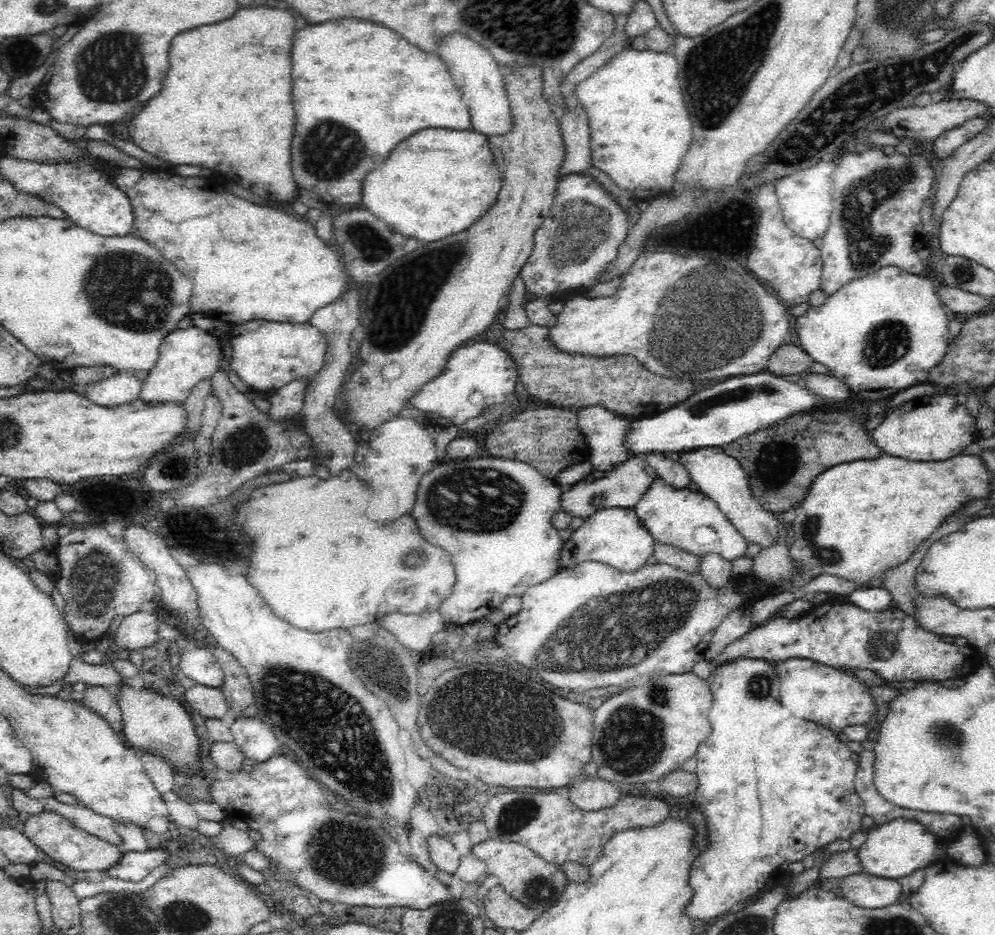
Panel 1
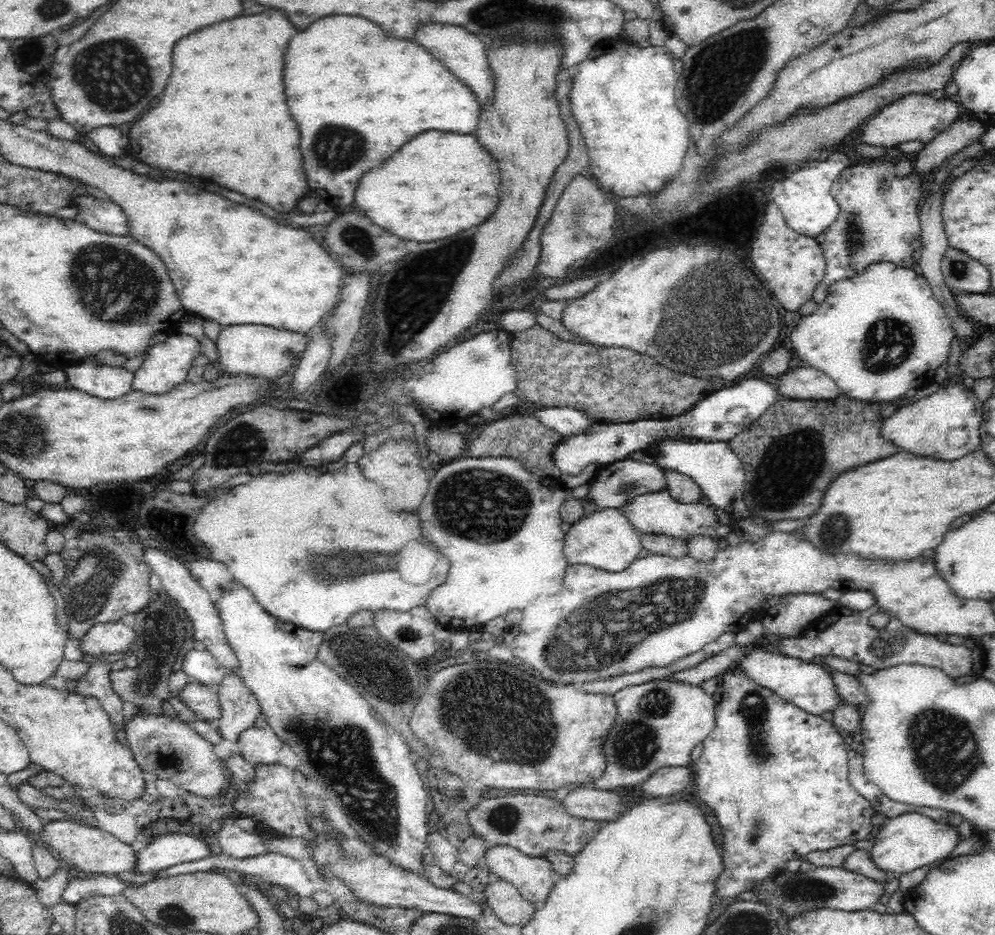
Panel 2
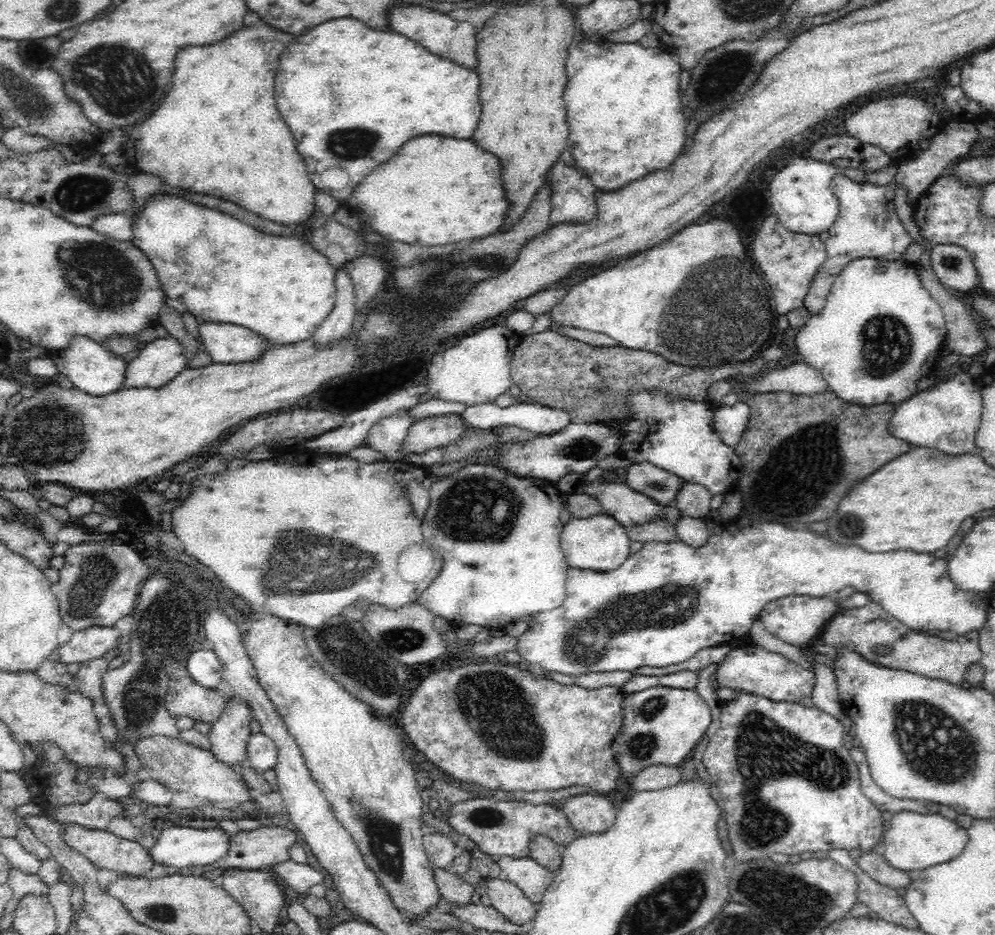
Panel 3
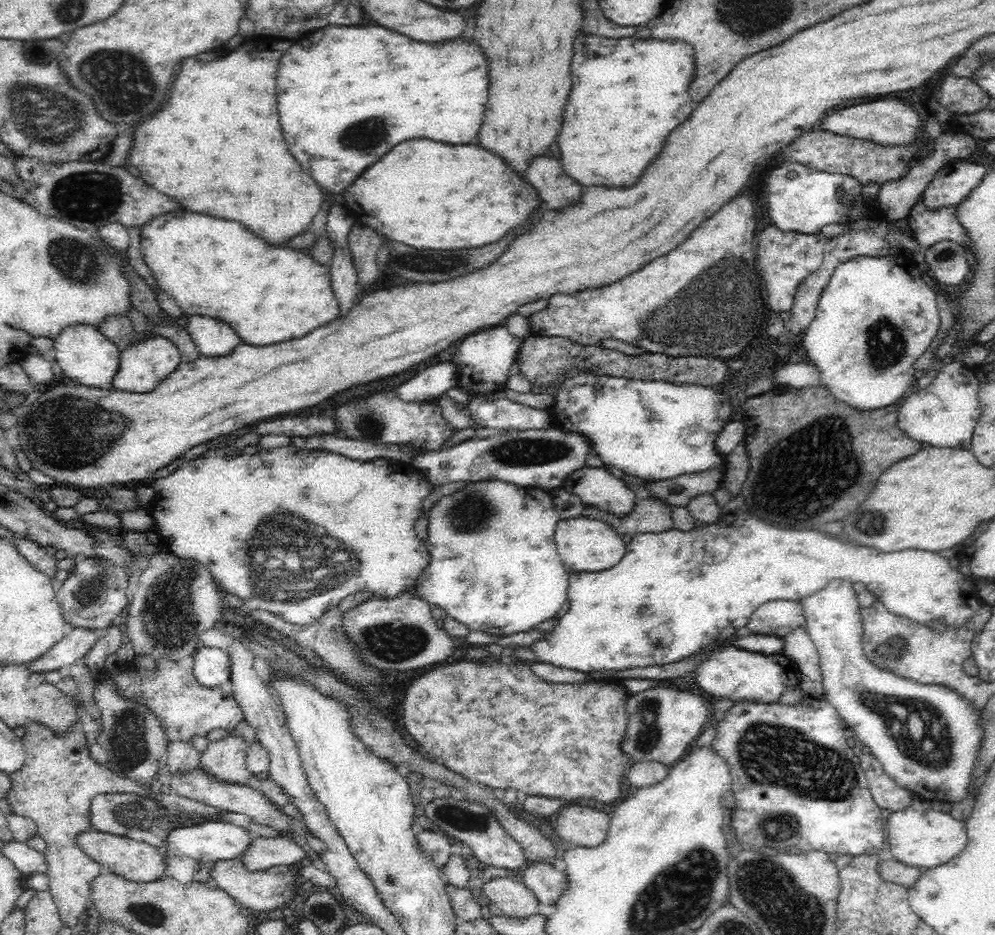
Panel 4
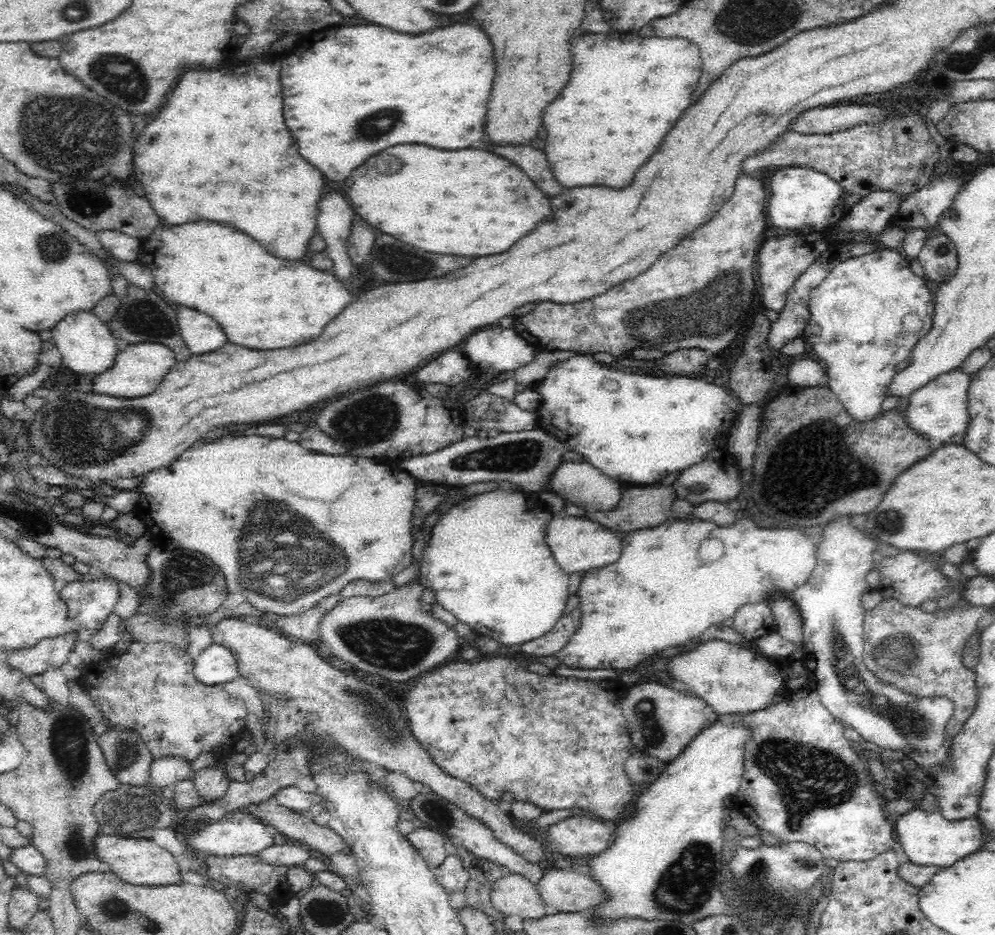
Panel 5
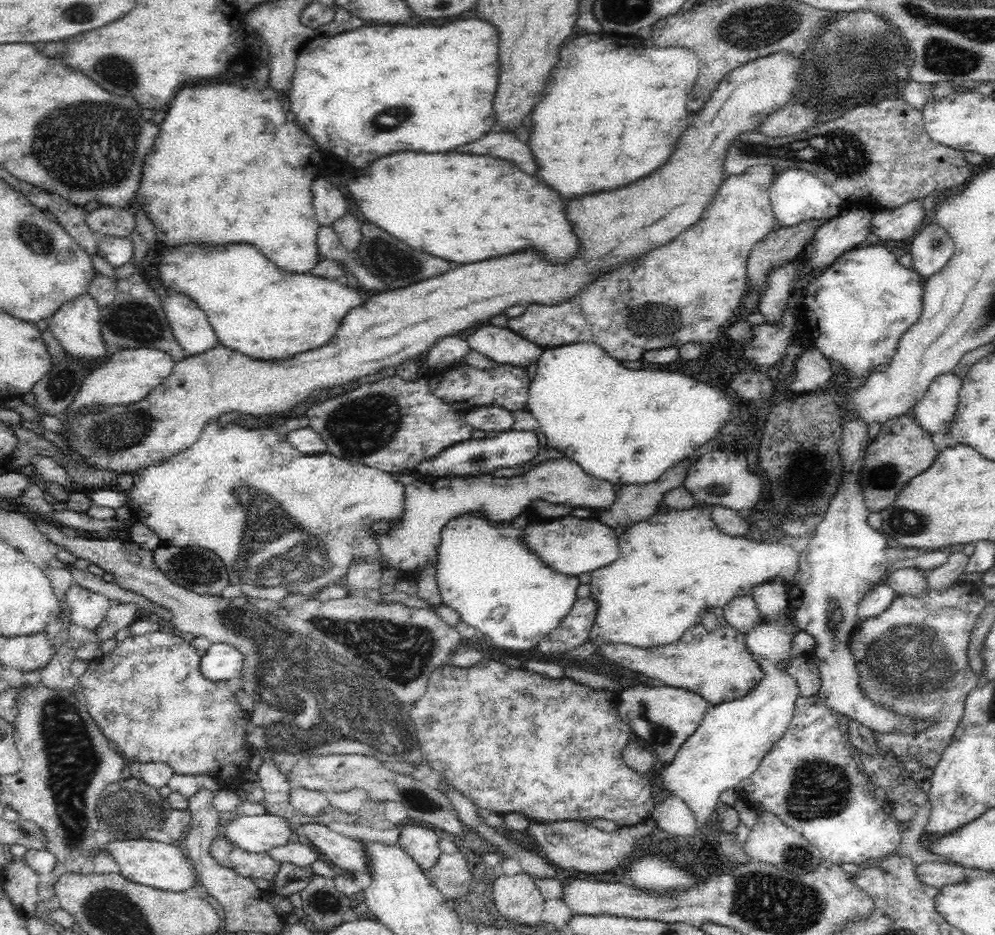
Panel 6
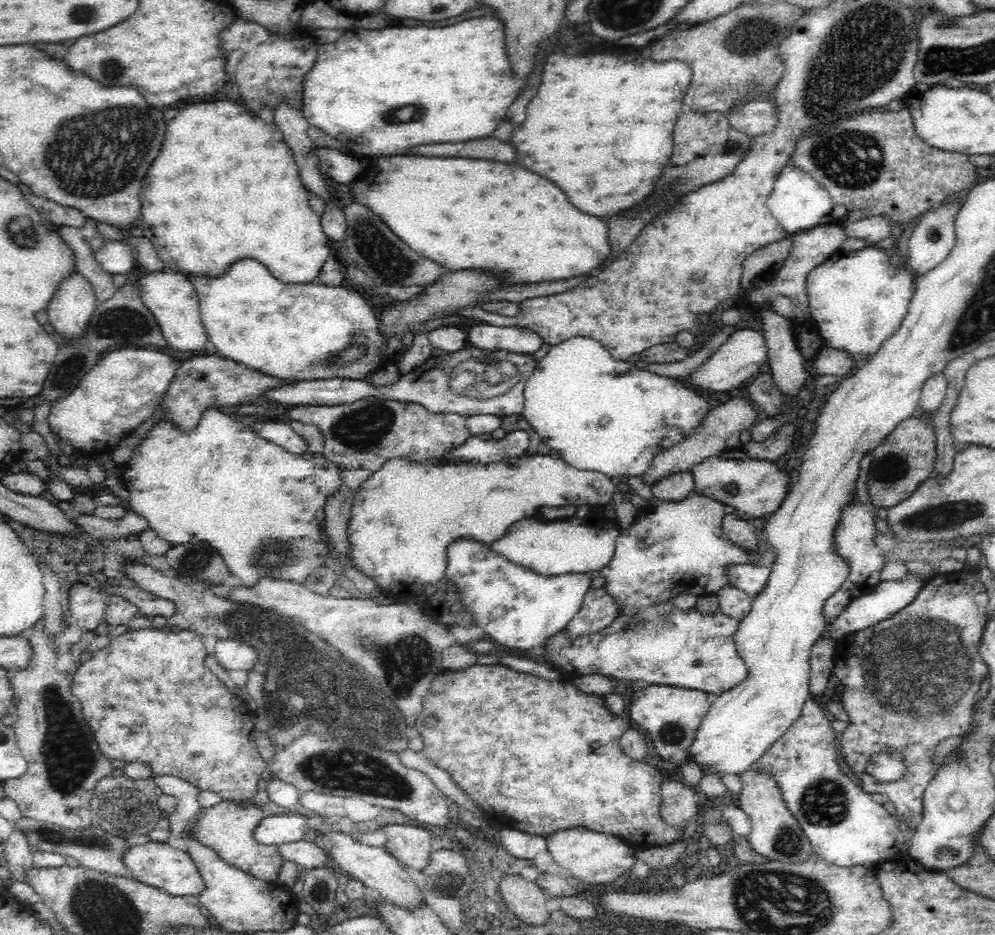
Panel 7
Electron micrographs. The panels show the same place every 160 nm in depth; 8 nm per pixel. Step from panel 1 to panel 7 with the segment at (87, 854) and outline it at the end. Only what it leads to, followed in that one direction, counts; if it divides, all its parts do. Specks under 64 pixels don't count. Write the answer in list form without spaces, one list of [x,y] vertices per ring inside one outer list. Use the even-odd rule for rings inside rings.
[[[148,841],[144,844],[128,846],[124,850],[124,865],[128,875],[138,882],[165,890],[172,896],[198,896],[204,890],[204,881],[189,854],[176,848],[173,842]]]

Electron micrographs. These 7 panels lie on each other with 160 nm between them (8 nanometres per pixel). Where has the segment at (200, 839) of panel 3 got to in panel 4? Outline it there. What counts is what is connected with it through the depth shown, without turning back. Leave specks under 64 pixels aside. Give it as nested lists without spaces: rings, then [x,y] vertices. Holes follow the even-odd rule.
[[[206,821],[204,824],[190,826],[190,828],[176,828],[170,830],[164,838],[166,842],[165,856],[189,856],[202,863],[216,863],[237,858],[250,842],[248,831],[231,823],[222,821]]]

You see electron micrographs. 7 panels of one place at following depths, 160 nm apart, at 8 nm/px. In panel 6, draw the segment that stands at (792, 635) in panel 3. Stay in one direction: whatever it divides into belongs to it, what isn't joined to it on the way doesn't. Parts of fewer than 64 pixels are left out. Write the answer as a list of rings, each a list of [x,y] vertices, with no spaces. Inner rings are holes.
[[[744,595],[740,598],[733,599],[724,611],[728,624],[744,636],[763,618],[763,616],[760,615],[758,605],[756,605],[753,596]]]

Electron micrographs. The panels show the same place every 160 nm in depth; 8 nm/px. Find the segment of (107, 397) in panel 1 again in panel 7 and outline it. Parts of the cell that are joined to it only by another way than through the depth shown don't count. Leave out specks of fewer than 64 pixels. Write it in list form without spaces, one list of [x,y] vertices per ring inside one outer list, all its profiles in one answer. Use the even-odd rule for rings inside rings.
[[[76,271],[59,284],[47,306],[50,324],[66,340],[81,337],[97,307],[90,281]]]

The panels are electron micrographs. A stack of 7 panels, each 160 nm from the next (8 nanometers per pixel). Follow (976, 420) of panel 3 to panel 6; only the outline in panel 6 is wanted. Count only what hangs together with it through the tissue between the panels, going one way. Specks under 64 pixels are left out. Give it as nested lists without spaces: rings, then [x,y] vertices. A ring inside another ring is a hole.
[[[953,371],[938,376],[931,382],[926,394],[913,406],[914,421],[930,434],[948,434],[953,423],[955,410],[959,403],[959,392],[963,379],[956,376]]]

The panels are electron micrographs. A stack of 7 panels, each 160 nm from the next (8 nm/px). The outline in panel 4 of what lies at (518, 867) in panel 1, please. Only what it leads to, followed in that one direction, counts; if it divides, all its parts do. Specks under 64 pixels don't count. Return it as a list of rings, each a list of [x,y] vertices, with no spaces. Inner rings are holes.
[[[549,863],[528,864],[520,881],[542,904],[554,904],[565,892],[567,884],[566,873],[556,870]]]

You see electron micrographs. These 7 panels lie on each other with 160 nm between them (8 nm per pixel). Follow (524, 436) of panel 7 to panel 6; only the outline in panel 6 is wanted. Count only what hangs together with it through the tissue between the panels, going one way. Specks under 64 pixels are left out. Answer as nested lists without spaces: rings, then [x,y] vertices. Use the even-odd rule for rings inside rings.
[[[510,429],[509,431],[498,433],[495,437],[470,440],[465,439],[457,442],[436,454],[434,458],[420,462],[412,470],[418,470],[420,474],[430,474],[430,476],[440,476],[446,478],[450,474],[458,476],[470,476],[470,474],[490,474],[498,468],[516,468],[522,466],[538,455],[538,450],[546,447],[540,445],[538,437],[534,431],[522,431]]]

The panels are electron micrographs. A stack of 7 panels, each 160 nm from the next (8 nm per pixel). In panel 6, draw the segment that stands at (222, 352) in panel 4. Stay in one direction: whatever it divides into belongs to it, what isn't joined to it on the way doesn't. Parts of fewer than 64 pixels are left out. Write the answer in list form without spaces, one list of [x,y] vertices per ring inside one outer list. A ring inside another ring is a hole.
[[[174,291],[172,296],[166,296],[164,300],[161,300],[161,305],[164,306],[164,312],[175,339],[179,342],[179,345],[184,349],[188,357],[202,354],[218,346],[218,337],[214,332],[213,326],[209,323],[205,312],[192,299],[178,293],[178,291]]]

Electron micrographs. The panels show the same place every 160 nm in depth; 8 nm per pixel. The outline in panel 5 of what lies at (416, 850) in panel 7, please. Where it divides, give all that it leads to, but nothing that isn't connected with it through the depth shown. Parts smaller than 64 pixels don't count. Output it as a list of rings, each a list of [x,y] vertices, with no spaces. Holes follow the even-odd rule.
[[[419,824],[412,833],[407,835],[407,839],[432,870],[443,864],[449,855],[444,849],[444,844],[447,842],[446,836],[438,831],[427,829],[424,825]]]

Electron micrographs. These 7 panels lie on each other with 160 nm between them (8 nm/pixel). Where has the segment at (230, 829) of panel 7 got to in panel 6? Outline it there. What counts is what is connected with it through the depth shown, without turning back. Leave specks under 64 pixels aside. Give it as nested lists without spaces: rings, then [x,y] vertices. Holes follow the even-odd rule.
[[[218,834],[211,842],[210,854],[222,867],[234,871],[237,875],[254,880],[262,878],[268,884],[275,883],[281,863],[273,860],[268,853],[249,853],[235,847],[224,835]]]

